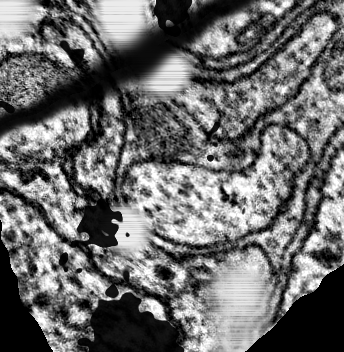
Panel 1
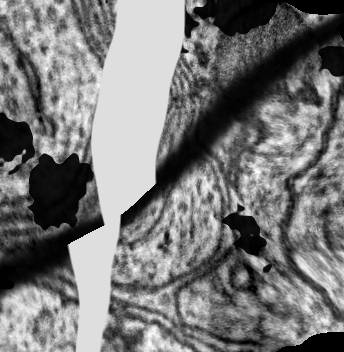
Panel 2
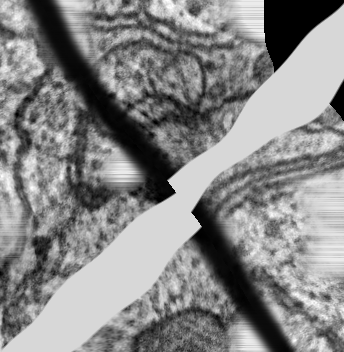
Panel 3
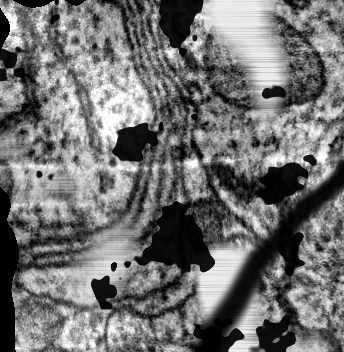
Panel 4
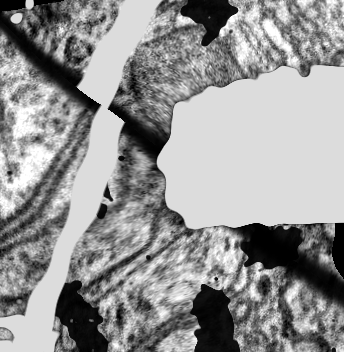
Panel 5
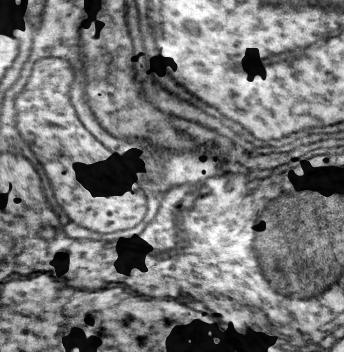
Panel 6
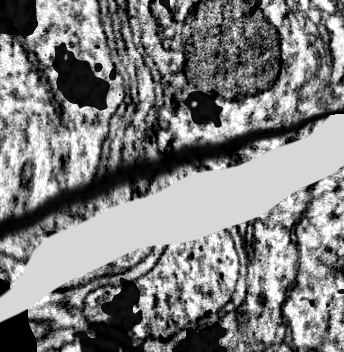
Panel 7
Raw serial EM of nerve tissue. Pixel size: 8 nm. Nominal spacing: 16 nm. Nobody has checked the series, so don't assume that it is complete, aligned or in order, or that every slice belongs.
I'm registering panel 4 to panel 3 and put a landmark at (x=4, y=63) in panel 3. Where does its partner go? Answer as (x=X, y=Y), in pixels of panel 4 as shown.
(x=329, y=307)

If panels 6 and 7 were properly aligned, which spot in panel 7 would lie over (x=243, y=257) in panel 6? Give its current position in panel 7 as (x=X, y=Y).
(x=243, y=109)

